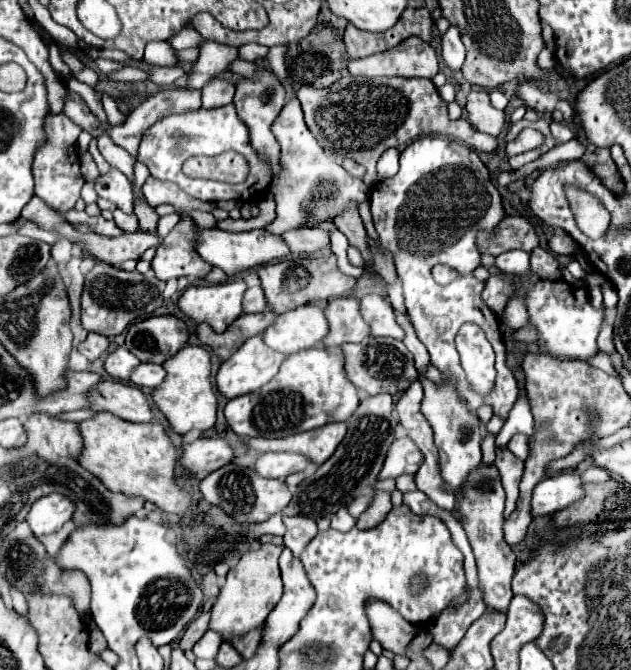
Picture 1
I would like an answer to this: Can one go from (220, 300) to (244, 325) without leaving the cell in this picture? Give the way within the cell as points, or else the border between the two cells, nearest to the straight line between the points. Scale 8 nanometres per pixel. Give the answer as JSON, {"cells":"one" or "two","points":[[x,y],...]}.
{"cells":"two","points":[[197,324],[208,323],[208,325],[211,325],[218,333],[223,333],[243,312]]}

